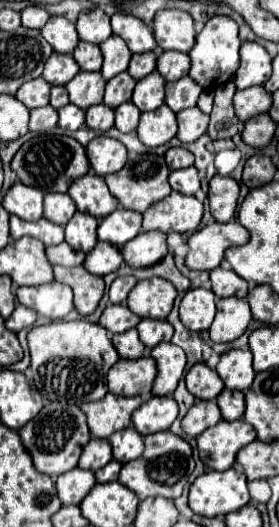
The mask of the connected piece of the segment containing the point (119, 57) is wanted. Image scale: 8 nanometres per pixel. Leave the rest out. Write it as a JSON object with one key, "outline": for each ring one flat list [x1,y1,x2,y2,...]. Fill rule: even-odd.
{"outline":[[111,35,99,47,101,47,101,53,103,53,103,69,101,69,101,73,103,73,105,79,111,79,117,73,127,69,129,59,131,59,131,51,123,43,123,39,119,39,117,35]]}

